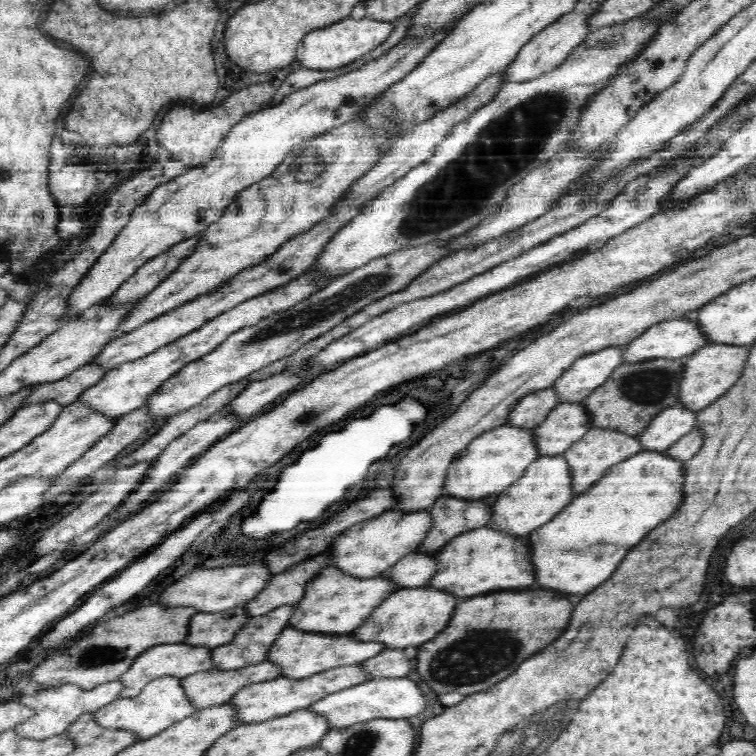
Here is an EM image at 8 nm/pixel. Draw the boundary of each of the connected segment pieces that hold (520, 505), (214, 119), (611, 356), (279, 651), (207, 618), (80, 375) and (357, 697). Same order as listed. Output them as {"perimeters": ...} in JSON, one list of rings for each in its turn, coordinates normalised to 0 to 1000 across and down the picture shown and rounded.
{"perimeters":[[[[717,602],[696,618],[684,638],[671,643],[668,649],[660,651],[659,661],[651,672],[651,698],[656,704],[667,704],[675,709],[693,709],[701,701],[725,690],[754,664],[759,656],[755,648],[755,626],[750,608],[745,602]]],[[[335,111],[331,116],[313,119],[300,127],[294,138],[284,140],[280,146],[259,148],[259,143],[235,140],[228,143],[209,169],[212,193],[217,193],[226,209],[239,210],[241,214],[254,217],[255,221],[280,213],[294,184],[304,175],[304,171],[317,161],[325,152],[337,149],[352,143],[358,130],[365,124],[366,116],[357,111]]],[[[804,459],[761,475],[737,501],[730,513],[742,533],[770,533],[782,516],[796,511],[802,501],[825,480],[823,459]]],[[[378,829],[358,851],[353,861],[353,873],[369,885],[376,897],[405,897],[427,886],[476,878],[508,861],[501,849],[476,849],[472,844],[439,844],[439,841],[464,841],[462,839],[405,837],[388,829]]],[[[321,803],[303,804],[284,811],[253,813],[242,849],[254,854],[283,857],[303,851],[316,829],[331,817]]],[[[116,480],[85,500],[50,508],[29,532],[29,538],[37,537],[40,533],[56,532],[60,528],[73,528],[82,537],[91,536],[101,530],[114,513],[127,508],[140,493],[132,480]]],[[[540,896],[487,898],[484,902],[470,903],[455,913],[433,918],[429,923],[410,930],[411,943],[422,944],[433,952],[437,964],[451,964],[475,955],[496,950],[542,950],[561,939],[563,923],[549,901]]]]}

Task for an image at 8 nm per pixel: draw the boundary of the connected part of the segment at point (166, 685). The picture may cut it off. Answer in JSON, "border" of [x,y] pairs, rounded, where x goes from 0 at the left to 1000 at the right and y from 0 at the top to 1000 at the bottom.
{"border":[[[216,894],[194,903],[185,918],[169,923],[156,923],[143,934],[127,939],[122,947],[136,964],[161,966],[189,979],[213,970],[214,966],[220,966],[230,956],[261,942],[257,931],[247,926],[246,917],[242,915],[237,905],[237,897]]]}

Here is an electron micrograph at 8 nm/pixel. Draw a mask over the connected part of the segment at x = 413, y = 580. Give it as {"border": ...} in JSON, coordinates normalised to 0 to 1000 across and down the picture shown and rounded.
{"border":[[[544,731],[526,741],[511,755],[508,763],[522,770],[528,778],[563,775],[569,767],[569,754],[574,754],[575,739],[557,731]]]}

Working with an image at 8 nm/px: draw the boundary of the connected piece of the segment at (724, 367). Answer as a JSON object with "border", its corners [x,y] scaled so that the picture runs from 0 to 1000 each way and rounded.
{"border":[[[942,454],[919,463],[903,476],[903,493],[898,503],[898,532],[909,542],[919,548],[931,542],[950,521],[958,521],[966,516],[971,503],[976,503],[976,495],[981,492],[981,479],[987,479],[987,458],[966,458],[952,454]]]}

